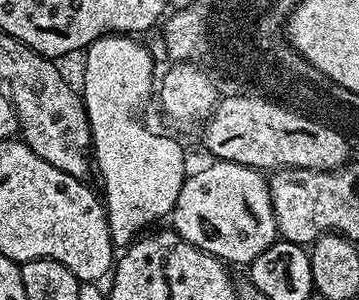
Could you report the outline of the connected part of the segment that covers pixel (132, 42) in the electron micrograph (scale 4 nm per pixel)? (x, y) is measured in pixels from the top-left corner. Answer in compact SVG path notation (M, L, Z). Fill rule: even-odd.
M119 33L103 35L87 47L83 56L88 68L84 71L82 95L86 100L84 108L88 114L88 124L93 138L94 171L95 174L100 174L100 183L104 186L102 202L108 212L112 228L112 242L116 245L124 242L127 244L128 235L134 234L136 227L150 226L152 219L167 220L170 212L175 208L176 195L181 192L186 176L183 149L176 147L172 139L159 139L136 116L136 107L142 106L144 99L150 98L151 95L153 98L154 95L154 75L152 79L154 56L151 50L139 43L140 41L139 38Z

